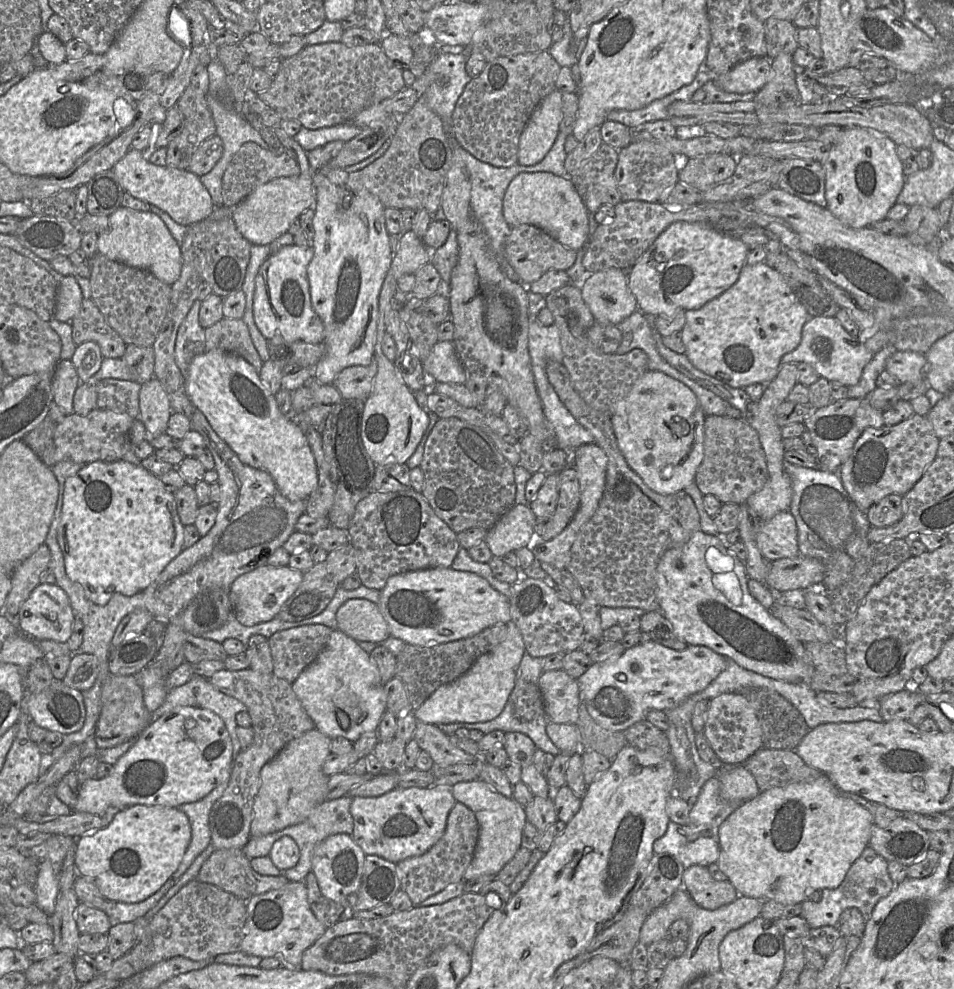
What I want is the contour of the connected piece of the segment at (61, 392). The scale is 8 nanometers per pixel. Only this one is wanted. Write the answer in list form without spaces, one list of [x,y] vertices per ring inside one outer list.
[[[60,359],[52,374],[51,386],[53,402],[66,416],[74,413],[73,398],[79,384],[80,378],[71,360]]]

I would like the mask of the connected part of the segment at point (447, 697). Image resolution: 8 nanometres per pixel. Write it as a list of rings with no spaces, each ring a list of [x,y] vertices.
[[[509,621],[505,639],[490,652],[479,656],[471,668],[451,683],[438,687],[414,711],[417,721],[439,725],[454,722],[479,723],[496,718],[504,709],[516,684],[519,664],[526,652],[518,627]]]

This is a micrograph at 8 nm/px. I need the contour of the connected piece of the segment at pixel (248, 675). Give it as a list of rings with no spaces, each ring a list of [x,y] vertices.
[[[223,669],[208,678],[222,693],[241,701],[251,717],[254,739],[247,749],[238,754],[228,787],[213,805],[209,815],[211,844],[215,850],[242,849],[251,837],[253,803],[260,787],[262,767],[293,739],[315,729],[315,723],[303,708],[292,689],[292,684],[272,674],[251,669],[231,671]]]

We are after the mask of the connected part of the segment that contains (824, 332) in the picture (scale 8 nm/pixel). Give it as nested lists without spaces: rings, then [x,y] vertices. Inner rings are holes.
[[[810,317],[803,326],[799,345],[785,354],[781,362],[810,364],[820,375],[829,382],[835,381],[850,387],[856,385],[866,365],[873,358],[873,353],[867,349],[864,339],[852,337],[835,317]]]

